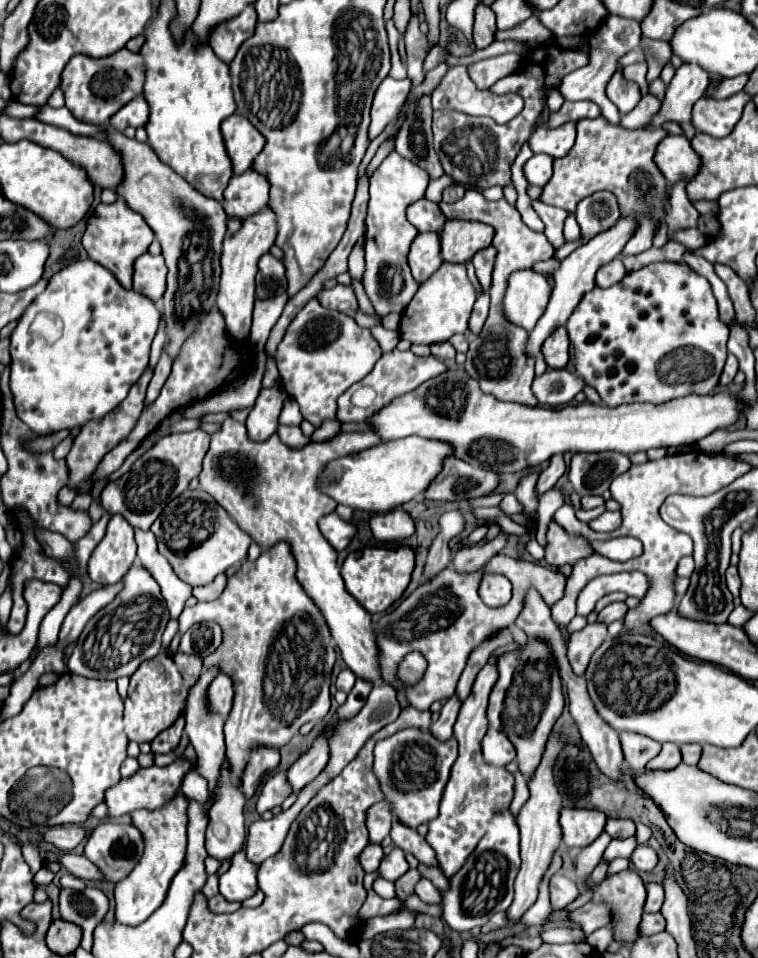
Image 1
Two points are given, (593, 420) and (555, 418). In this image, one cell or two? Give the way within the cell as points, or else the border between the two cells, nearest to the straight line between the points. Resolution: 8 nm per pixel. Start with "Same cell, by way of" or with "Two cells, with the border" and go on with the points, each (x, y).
Same cell, by way of (592, 421)

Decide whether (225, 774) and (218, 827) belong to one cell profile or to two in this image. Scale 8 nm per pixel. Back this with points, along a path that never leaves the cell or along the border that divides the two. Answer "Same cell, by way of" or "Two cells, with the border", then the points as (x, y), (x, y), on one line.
Same cell, by way of (227, 801)

